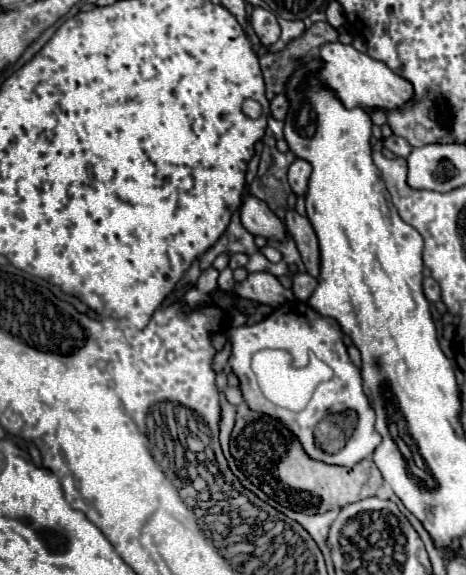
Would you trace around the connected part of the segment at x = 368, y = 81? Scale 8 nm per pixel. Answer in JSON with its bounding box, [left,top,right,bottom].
[318,42,412,110]

